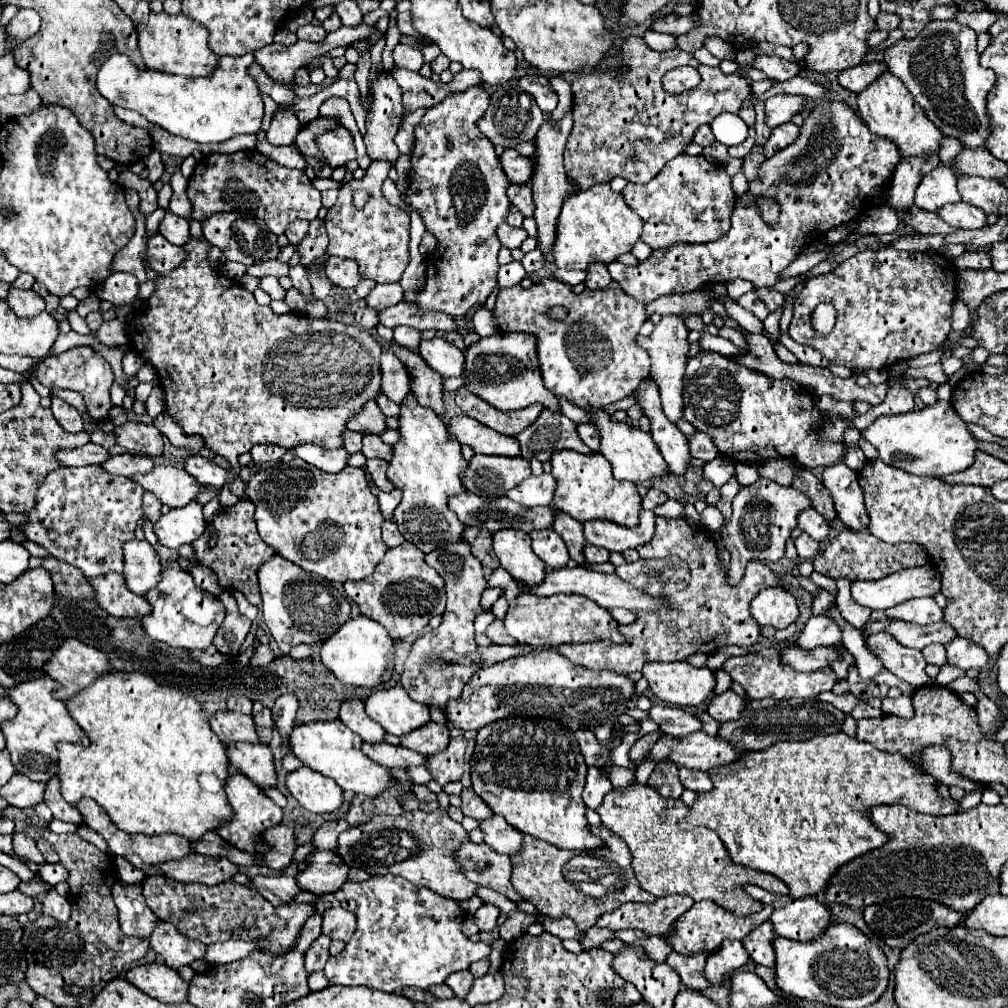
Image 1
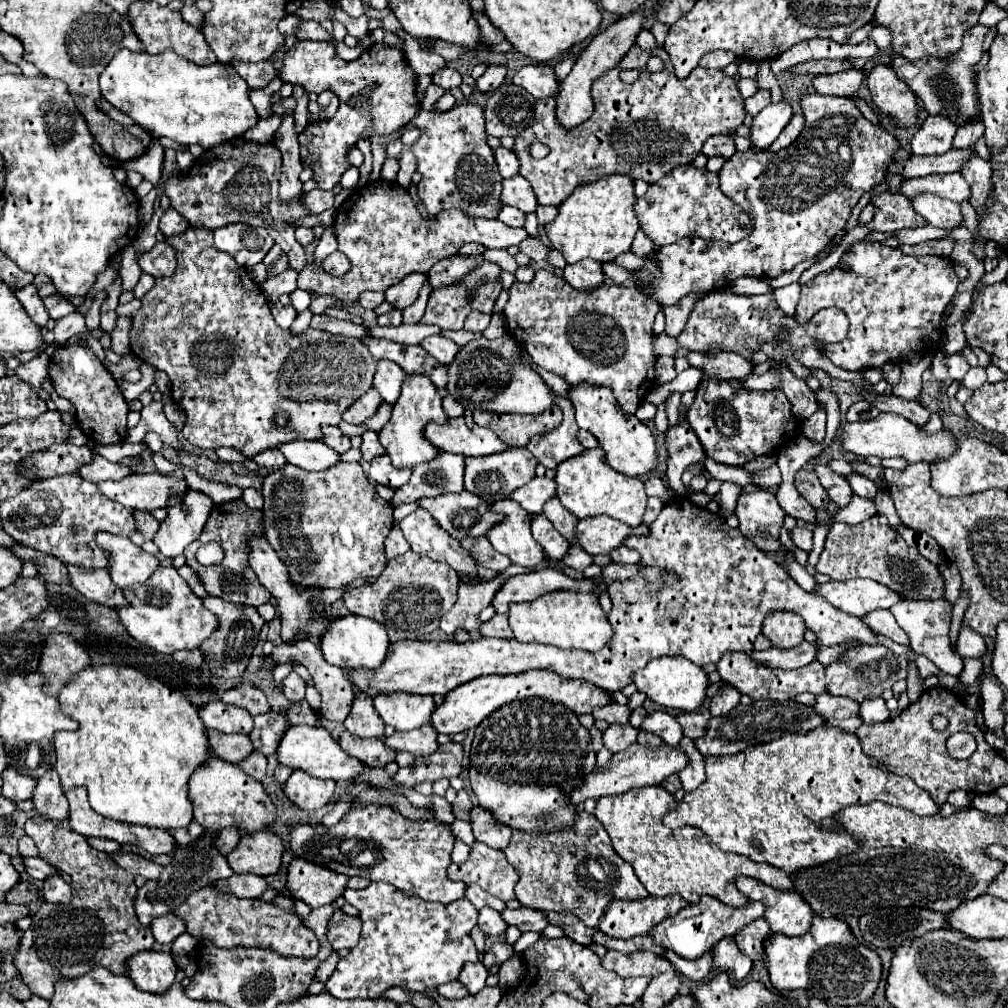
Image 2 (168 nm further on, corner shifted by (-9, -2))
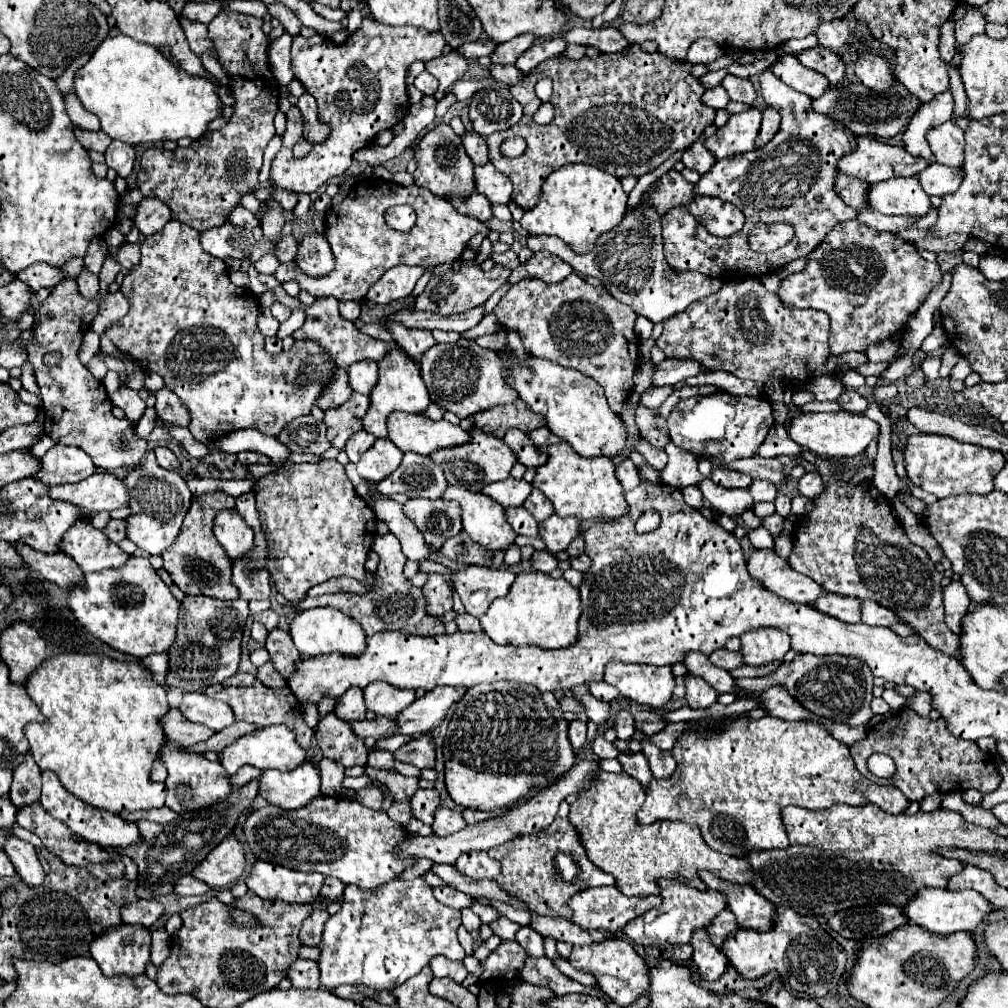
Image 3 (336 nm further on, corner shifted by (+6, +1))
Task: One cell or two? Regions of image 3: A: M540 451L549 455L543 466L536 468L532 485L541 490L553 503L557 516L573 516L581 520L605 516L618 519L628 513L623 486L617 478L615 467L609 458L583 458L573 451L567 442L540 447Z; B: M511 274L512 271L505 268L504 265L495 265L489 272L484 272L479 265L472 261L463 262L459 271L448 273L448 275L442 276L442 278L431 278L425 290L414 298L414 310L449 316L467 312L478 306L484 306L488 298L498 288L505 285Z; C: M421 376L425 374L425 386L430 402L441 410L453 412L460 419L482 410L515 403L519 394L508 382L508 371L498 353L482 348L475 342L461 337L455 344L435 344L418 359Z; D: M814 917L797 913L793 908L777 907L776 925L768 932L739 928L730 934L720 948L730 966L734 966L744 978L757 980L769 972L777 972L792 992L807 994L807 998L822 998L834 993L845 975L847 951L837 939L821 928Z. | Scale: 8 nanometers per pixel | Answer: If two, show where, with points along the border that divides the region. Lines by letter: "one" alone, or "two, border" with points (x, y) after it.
A: one
B: one
C: one
D: one

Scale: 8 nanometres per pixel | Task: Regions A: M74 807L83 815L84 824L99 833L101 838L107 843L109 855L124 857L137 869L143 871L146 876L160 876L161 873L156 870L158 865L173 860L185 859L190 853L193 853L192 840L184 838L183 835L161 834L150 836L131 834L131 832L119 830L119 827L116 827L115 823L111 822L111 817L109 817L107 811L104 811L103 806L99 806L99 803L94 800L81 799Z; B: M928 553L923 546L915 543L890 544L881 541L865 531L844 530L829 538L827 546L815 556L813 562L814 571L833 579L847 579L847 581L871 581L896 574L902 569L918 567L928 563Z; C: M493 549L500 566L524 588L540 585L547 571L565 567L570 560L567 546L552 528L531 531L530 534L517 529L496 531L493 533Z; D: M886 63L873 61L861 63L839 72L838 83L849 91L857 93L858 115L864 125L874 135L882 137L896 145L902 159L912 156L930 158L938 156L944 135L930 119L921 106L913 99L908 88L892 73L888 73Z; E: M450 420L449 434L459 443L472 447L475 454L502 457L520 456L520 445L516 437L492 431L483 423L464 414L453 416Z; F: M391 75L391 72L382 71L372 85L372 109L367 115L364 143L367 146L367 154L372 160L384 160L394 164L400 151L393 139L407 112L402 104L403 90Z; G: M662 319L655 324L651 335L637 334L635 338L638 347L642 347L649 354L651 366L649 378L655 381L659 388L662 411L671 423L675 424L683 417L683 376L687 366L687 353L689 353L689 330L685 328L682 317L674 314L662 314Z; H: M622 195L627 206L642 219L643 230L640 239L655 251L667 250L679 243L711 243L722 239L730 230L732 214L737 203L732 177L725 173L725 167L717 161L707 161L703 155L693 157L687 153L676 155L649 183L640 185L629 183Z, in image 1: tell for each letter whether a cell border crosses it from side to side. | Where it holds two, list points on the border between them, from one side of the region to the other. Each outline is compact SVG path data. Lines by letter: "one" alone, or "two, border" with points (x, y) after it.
A: one
B: one
C: two, border (530, 534), (532, 551), (547, 570)
D: two, border (887, 72), (883, 72), (858, 94)
E: one
F: one
G: one
H: one

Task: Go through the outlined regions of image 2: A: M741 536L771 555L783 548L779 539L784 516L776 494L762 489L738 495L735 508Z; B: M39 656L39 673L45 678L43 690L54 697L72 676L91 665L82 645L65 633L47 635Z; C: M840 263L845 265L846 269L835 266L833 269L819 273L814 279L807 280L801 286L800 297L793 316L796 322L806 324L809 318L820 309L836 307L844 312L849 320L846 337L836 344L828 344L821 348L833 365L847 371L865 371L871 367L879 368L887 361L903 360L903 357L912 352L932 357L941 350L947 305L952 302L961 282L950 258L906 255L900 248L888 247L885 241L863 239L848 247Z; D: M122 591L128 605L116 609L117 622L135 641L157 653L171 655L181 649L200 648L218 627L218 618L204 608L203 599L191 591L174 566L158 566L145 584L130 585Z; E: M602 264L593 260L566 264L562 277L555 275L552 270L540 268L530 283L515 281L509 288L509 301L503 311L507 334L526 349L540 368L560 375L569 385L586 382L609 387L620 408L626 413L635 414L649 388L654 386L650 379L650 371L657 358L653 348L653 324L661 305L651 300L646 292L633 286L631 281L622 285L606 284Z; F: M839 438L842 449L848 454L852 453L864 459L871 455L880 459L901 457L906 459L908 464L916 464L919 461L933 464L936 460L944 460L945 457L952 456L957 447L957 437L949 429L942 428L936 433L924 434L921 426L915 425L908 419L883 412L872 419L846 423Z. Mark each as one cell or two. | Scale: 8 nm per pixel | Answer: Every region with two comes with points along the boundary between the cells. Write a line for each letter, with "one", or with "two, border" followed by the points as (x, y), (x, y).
A: one
B: one
C: one
D: one
E: two, border (561, 277), (571, 286), (578, 289), (591, 288), (603, 283)
F: one

